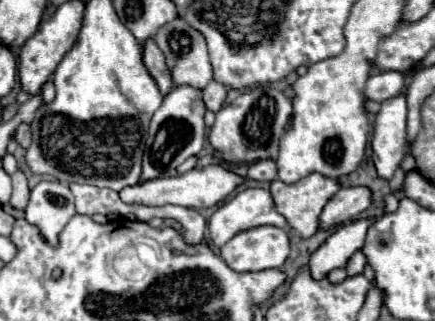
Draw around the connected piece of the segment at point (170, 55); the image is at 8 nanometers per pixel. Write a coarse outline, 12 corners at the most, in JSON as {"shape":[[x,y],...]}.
{"shape":[[183,18],[159,28],[155,42],[175,86],[213,80],[205,38]]}

